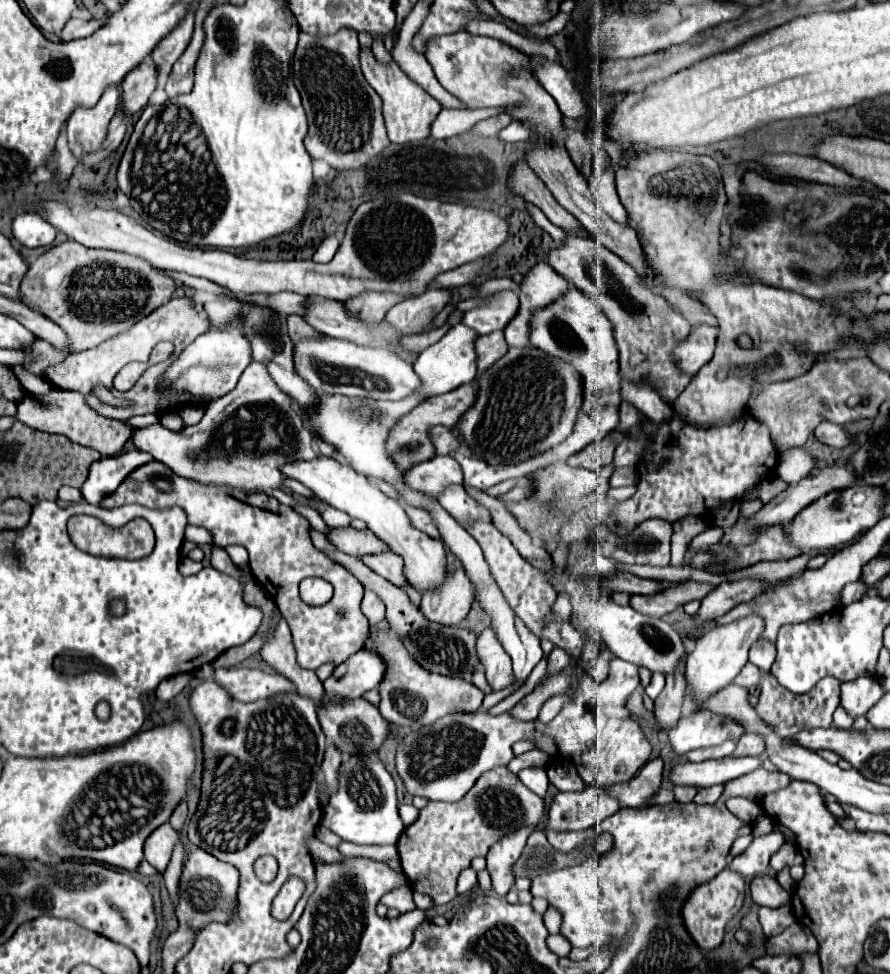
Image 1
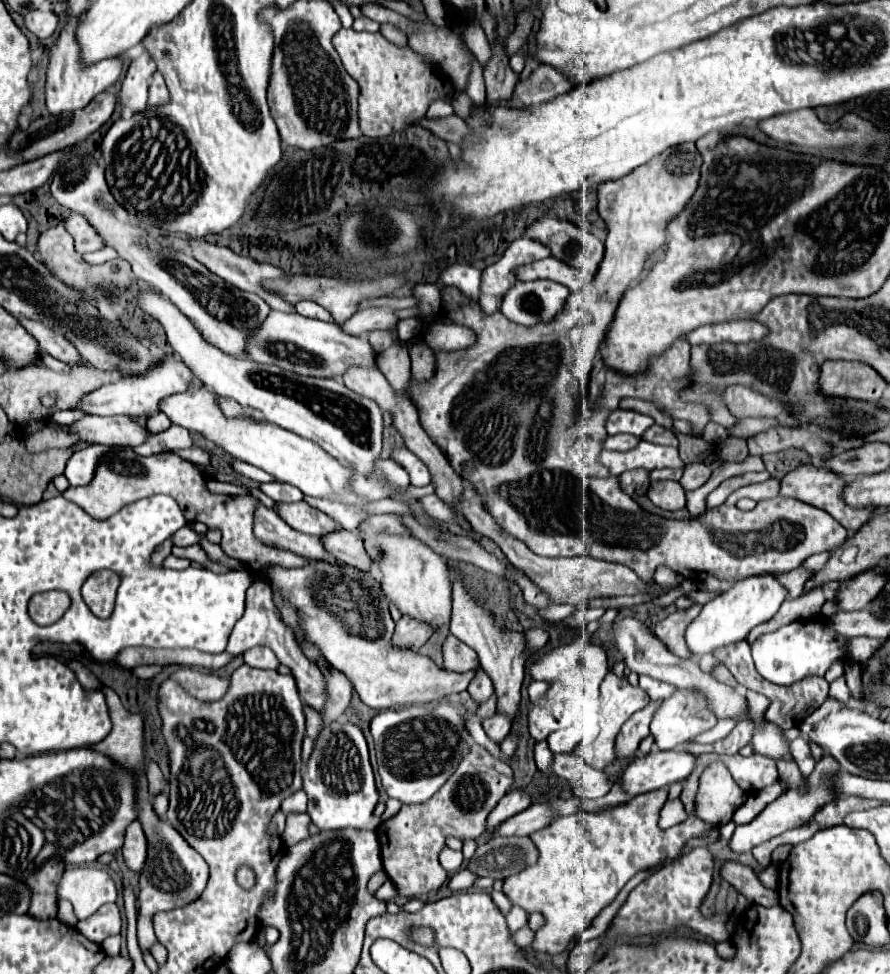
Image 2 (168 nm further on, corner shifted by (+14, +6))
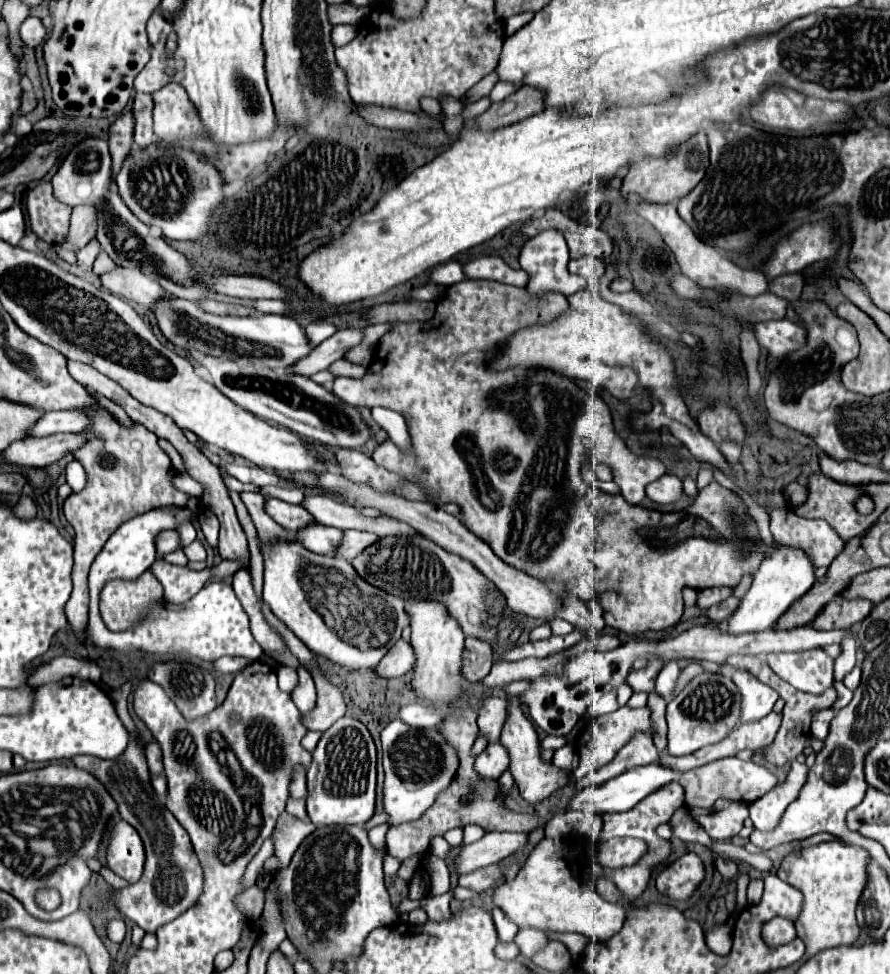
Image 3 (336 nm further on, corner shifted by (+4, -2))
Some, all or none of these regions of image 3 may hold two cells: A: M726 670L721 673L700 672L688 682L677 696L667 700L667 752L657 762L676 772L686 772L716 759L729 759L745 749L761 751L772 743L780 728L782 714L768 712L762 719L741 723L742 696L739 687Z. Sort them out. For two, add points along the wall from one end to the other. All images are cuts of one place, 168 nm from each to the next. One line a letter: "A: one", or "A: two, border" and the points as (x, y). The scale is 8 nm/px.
A: two, border (741, 723), (718, 742), (707, 744), (688, 754), (672, 755), (666, 753)

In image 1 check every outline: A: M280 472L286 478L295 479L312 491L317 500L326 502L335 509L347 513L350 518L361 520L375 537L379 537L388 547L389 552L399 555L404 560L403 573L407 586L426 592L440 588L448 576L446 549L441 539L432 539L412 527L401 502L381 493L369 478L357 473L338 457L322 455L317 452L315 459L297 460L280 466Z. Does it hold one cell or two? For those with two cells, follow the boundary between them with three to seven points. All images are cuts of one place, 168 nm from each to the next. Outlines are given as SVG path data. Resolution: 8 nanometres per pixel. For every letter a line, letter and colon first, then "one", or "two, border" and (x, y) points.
A: one

